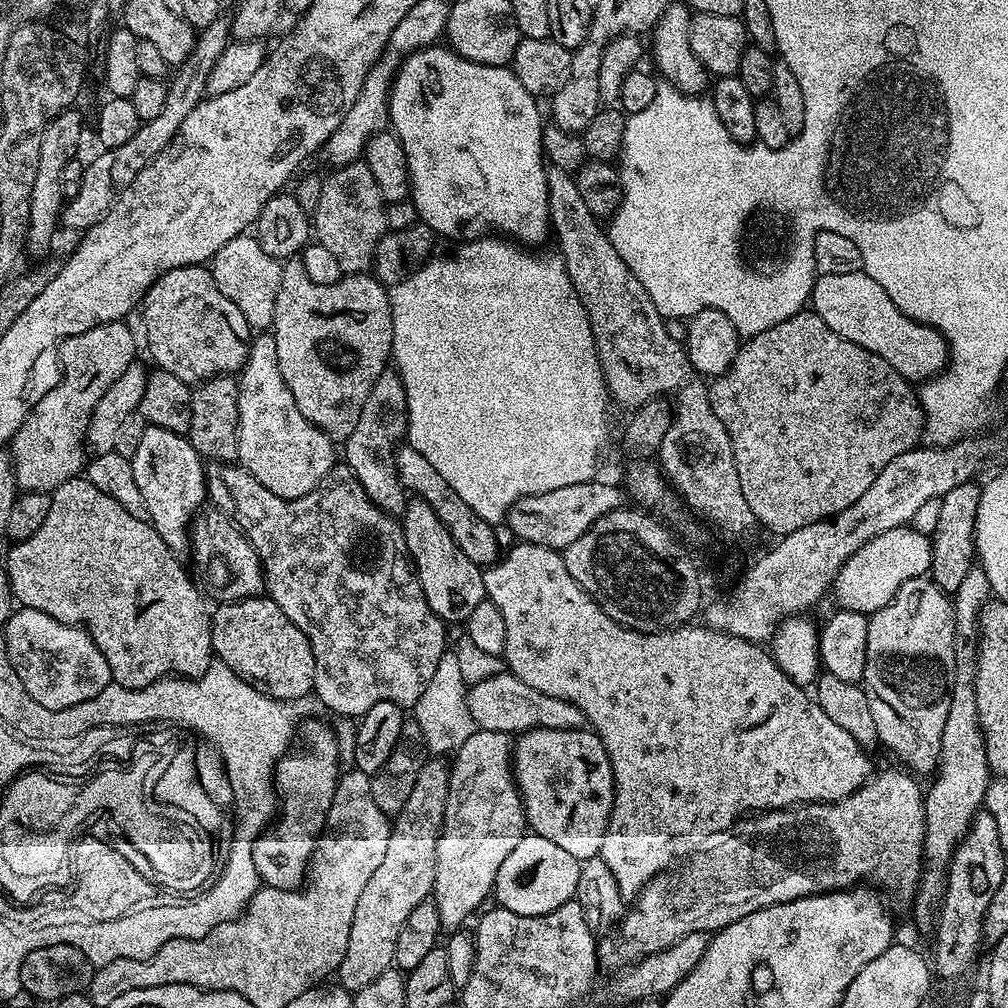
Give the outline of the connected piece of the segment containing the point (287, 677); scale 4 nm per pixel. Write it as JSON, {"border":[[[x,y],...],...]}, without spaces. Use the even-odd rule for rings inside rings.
{"border":[[[267,595],[250,596],[247,600],[228,600],[219,605],[220,609],[212,612],[212,651],[219,663],[234,670],[250,686],[254,686],[262,694],[275,700],[300,702],[304,695],[313,691],[314,682],[314,650],[310,650],[310,642],[286,614]]]}

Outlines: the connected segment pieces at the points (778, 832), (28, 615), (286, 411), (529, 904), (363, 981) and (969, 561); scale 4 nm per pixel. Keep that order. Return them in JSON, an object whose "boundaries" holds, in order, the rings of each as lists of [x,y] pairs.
{"boundaries":[[[[877,771],[854,794],[834,804],[802,804],[749,814],[737,820],[727,834],[712,842],[717,844],[698,853],[677,872],[657,872],[619,921],[620,937],[616,941],[606,940],[610,938],[599,941],[599,967],[624,970],[695,932],[715,934],[738,922],[738,918],[746,918],[746,914],[754,914],[772,904],[817,896],[819,892],[847,890],[863,885],[863,880],[869,880],[868,884],[877,889],[885,888],[902,903],[911,905],[924,872],[925,793],[912,781],[915,779],[911,775],[899,771]]],[[[17,607],[7,624],[3,625],[2,639],[6,642],[14,674],[18,674],[18,678],[22,678],[22,686],[26,686],[26,694],[30,694],[34,702],[46,706],[46,710],[78,706],[78,702],[86,702],[94,698],[94,694],[102,694],[104,687],[113,683],[110,666],[102,650],[98,650],[83,627],[63,624],[40,610]]],[[[256,334],[252,337],[252,347],[248,350],[248,358],[238,373],[238,463],[270,494],[278,494],[278,498],[297,500],[310,490],[314,490],[326,478],[326,474],[338,460],[338,448],[331,436],[326,435],[318,426],[314,426],[298,410],[298,402],[294,402],[294,394],[286,386],[282,378],[282,370],[278,370],[278,350],[271,334]]],[[[526,834],[509,856],[498,866],[498,878],[494,889],[497,905],[519,916],[541,916],[558,910],[558,906],[571,904],[576,899],[580,861],[576,860],[562,846],[554,846],[550,838]]],[[[444,758],[425,759],[422,774],[414,782],[414,791],[406,806],[391,821],[390,843],[378,870],[374,870],[370,882],[354,906],[354,922],[350,922],[350,942],[346,942],[346,954],[338,969],[339,987],[354,994],[364,986],[370,986],[378,974],[389,971],[394,964],[394,946],[406,918],[418,902],[429,899],[434,886],[434,862],[440,828],[446,814],[446,798],[450,788],[450,764]]],[[[976,482],[964,483],[955,486],[949,493],[940,497],[938,505],[940,509],[936,512],[936,529],[930,532],[932,541],[932,566],[930,569],[930,579],[949,594],[954,594],[958,590],[958,586],[962,586],[962,578],[966,578],[966,574],[970,574],[970,570],[974,566],[976,555],[976,519],[978,518],[978,502],[980,501],[981,485]]]]}

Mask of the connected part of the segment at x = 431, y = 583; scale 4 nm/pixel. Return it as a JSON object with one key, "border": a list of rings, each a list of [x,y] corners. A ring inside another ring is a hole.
{"border":[[[412,498],[407,501],[402,527],[408,559],[412,561],[416,581],[420,583],[430,610],[445,625],[463,625],[470,618],[470,614],[474,614],[474,606],[486,599],[481,565],[470,562],[470,558],[466,558],[466,554],[458,550],[454,538],[450,538],[446,526],[442,526],[438,514],[430,510],[425,500]]]}

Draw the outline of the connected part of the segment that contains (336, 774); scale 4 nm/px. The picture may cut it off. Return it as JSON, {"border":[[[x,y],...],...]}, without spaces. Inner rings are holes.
{"border":[[[314,720],[308,723],[305,721],[299,731],[298,740],[304,743],[304,749],[301,752],[292,750],[281,756],[274,769],[274,787],[279,797],[278,815],[274,823],[265,829],[252,846],[254,870],[260,877],[261,885],[287,892],[295,892],[305,883],[308,864],[312,861],[312,851],[316,848],[316,842],[328,823],[328,811],[334,802],[336,783],[340,781],[342,775],[342,767],[340,768],[342,753],[338,736],[335,736],[326,725]]]}

